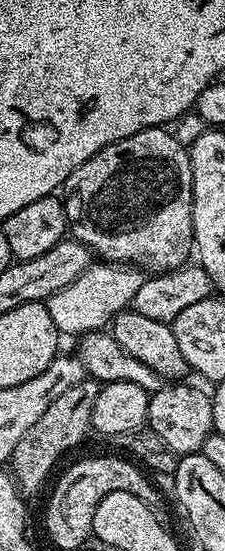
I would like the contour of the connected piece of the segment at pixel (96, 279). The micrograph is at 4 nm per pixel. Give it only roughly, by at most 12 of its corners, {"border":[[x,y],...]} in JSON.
{"border":[[96,260],[46,305],[65,335],[107,327],[145,275]]}

